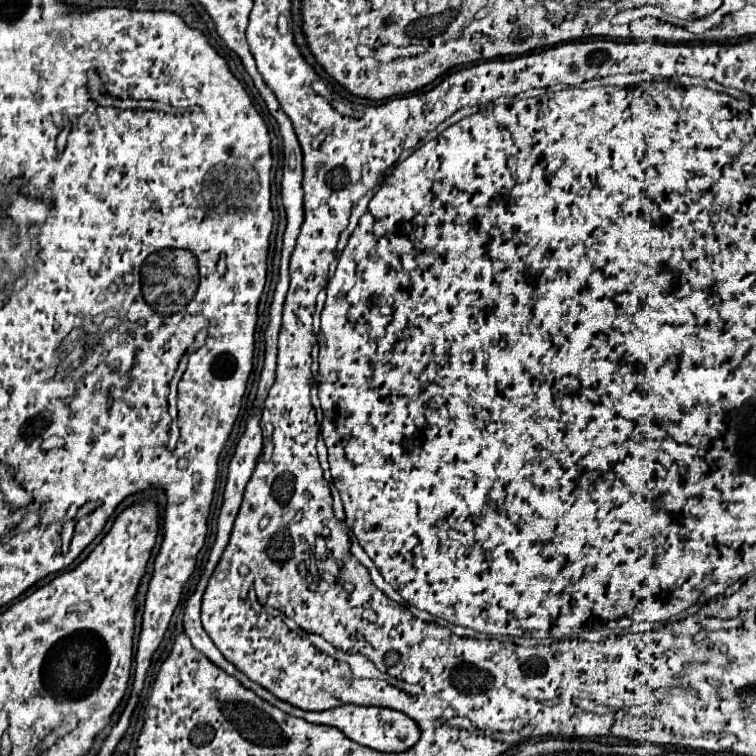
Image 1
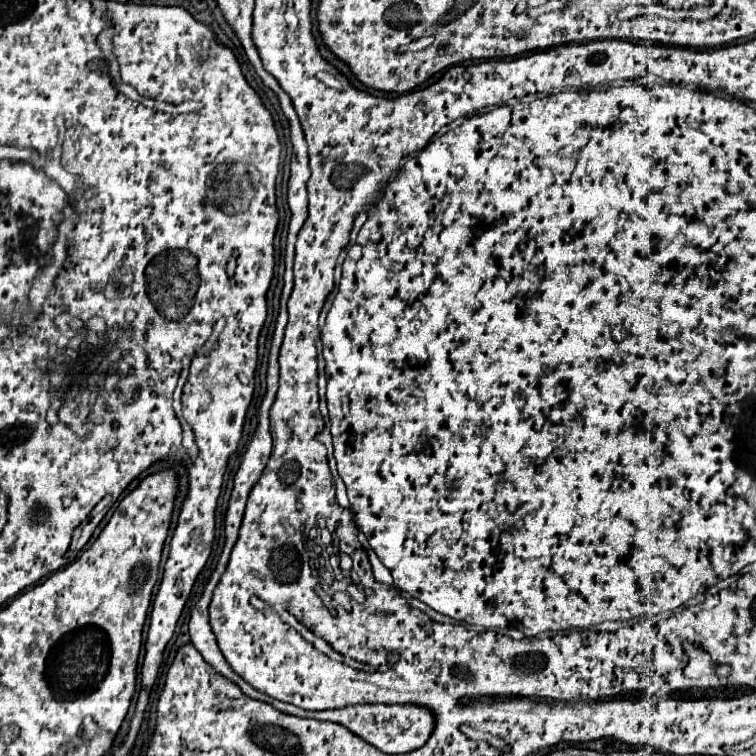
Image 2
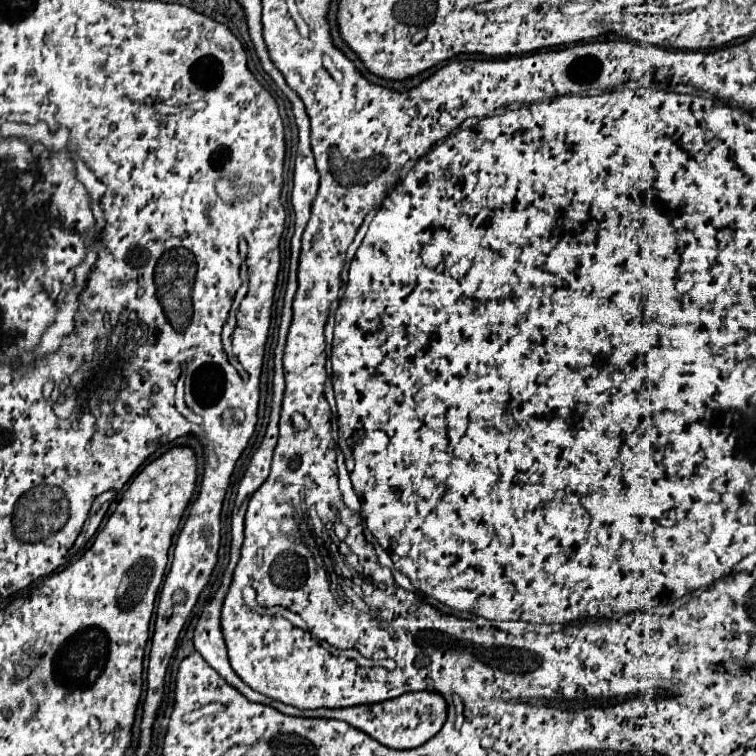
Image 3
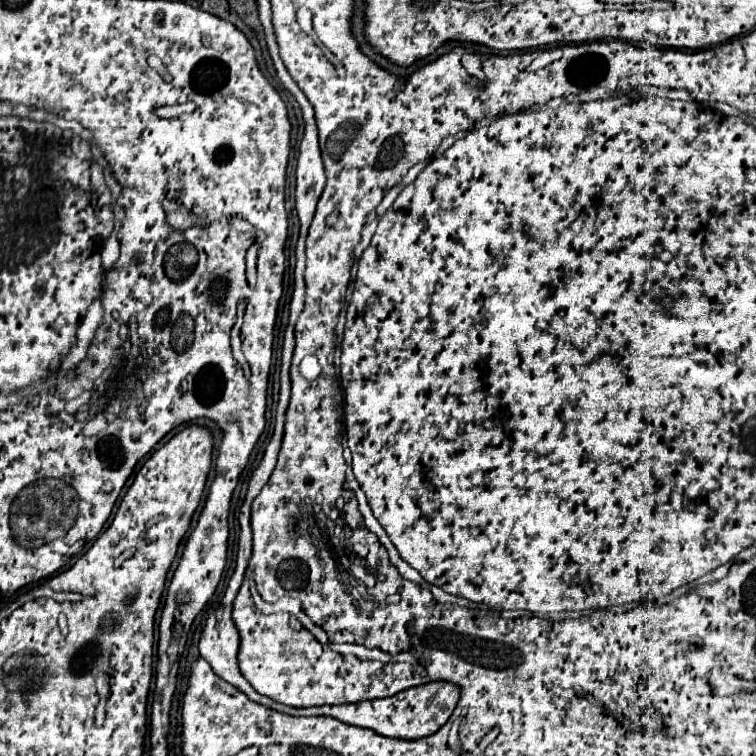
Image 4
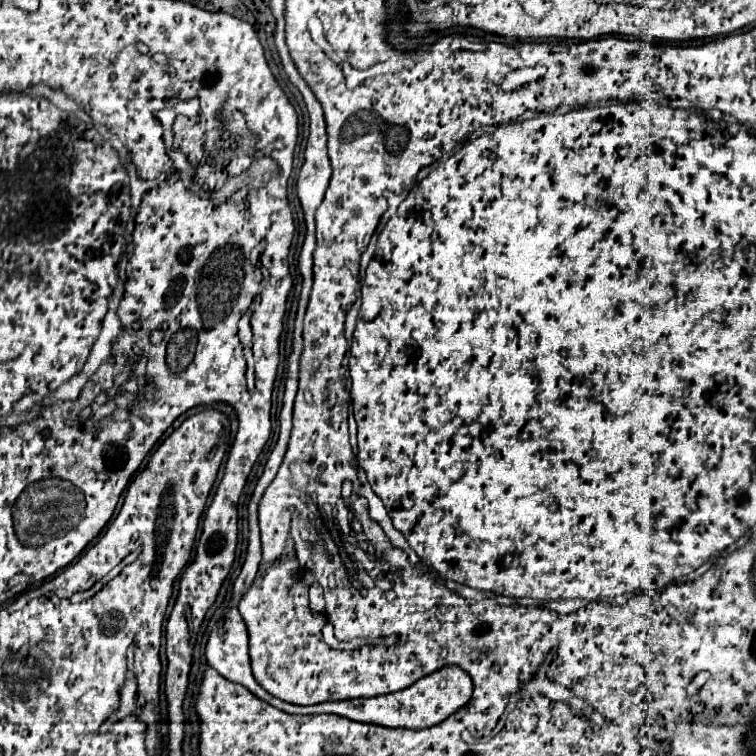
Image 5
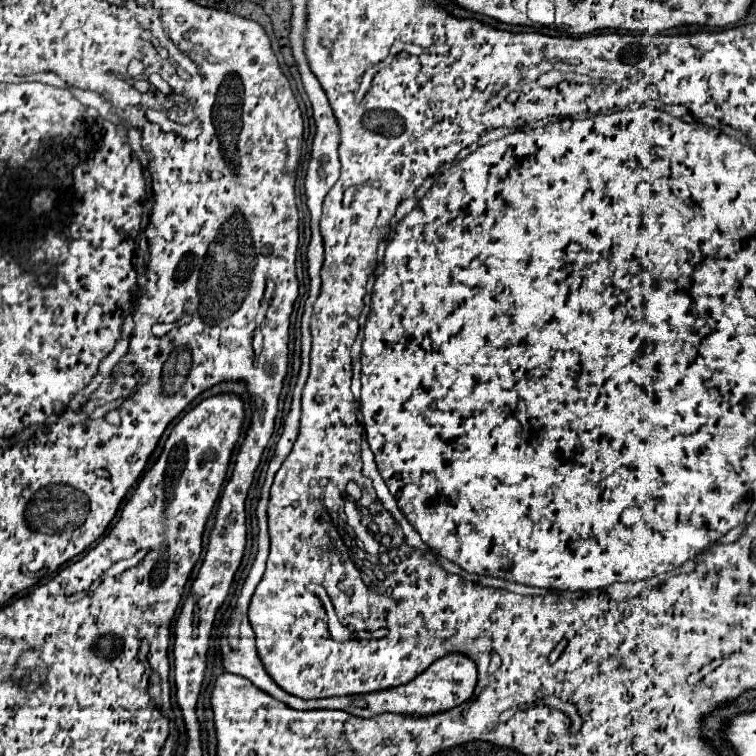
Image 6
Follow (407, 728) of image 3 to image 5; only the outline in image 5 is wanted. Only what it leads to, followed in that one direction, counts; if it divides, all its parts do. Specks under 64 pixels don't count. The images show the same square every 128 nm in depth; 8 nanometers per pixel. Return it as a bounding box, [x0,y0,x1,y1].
[296,666,472,730]

